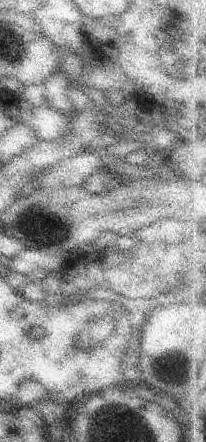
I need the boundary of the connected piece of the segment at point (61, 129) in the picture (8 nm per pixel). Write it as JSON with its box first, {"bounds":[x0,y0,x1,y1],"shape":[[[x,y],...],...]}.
{"bounds":[31,108,69,141],"shape":[[[37,108],[35,118],[31,122],[31,128],[35,131],[35,136],[40,141],[44,140],[61,140],[69,134],[69,118],[61,114],[55,108]]]}

